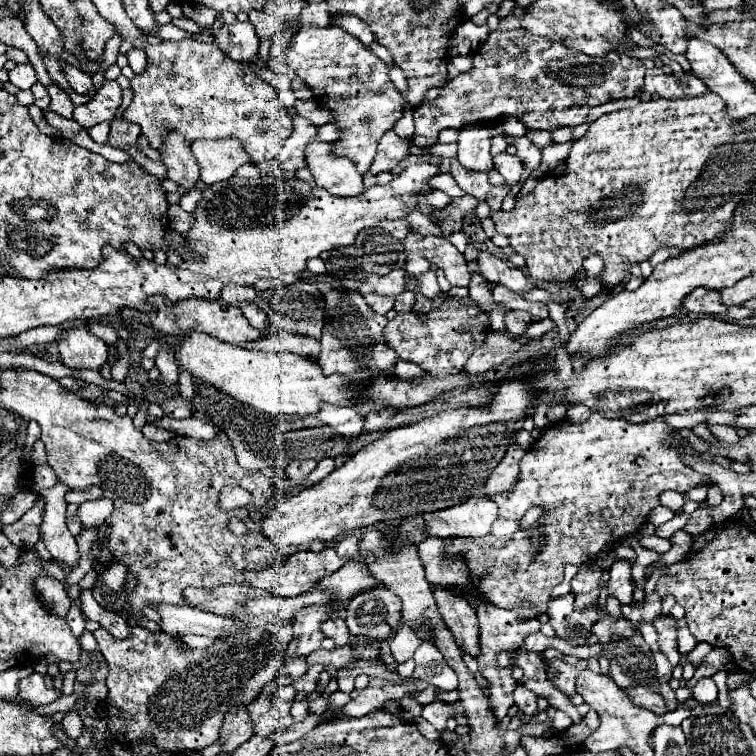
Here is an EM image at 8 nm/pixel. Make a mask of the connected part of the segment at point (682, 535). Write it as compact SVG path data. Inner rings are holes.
M679 530L671 536L671 550L667 554L661 556L661 560L657 562L657 566L665 566L665 564L675 564L675 562L681 562L683 558L687 558L691 546L693 546L693 538L685 532L685 530Z

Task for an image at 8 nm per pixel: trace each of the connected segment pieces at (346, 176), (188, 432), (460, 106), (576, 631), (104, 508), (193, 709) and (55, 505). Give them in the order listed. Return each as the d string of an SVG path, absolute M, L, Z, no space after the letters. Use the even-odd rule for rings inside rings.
M313 138L305 150L309 170L319 188L343 198L361 196L365 192L361 174L347 158L331 156L331 144Z
M195 416L182 420L169 418L169 421L155 421L153 424L159 428L170 429L177 436L189 436L202 440L209 440L215 437L215 428Z
M517 6L515 12L501 18L499 28L489 32L489 38L487 38L487 44L491 46L493 34L499 32L499 48L479 48L473 56L473 70L469 74L461 74L453 78L441 88L439 98L425 102L413 110L413 118L415 118L413 144L433 146L443 128L459 130L463 124L469 124L469 122L483 124L483 122L499 120L503 116L513 116L519 122L523 122L525 128L531 128L531 130L555 130L561 126L577 126L585 122L593 106L599 106L617 98L635 96L635 92L643 86L645 66L641 60L635 60L631 56L617 56L613 60L611 56L615 54L609 54L607 58L589 58L585 54L567 54L561 58L547 58L545 48L553 46L553 42L531 36L529 32L525 32L525 28L521 28L524 12L524 8Z
M605 572L601 576L601 586L591 594L583 594L583 596L567 594L567 596L553 598L549 602L549 608L547 608L549 624L555 628L555 634L559 638L567 640L573 646L587 642L587 638L591 636L589 628L599 618L593 604L599 600L599 590L607 584L607 580L609 580L609 574Z
M99 498L91 502L83 502L78 509L78 516L81 518L81 524L87 529L99 528L113 512L111 500Z
M309 590L303 592L295 598L277 598L273 594L265 598L257 598L247 602L239 612L235 612L235 620L243 622L247 626L245 636L237 638L215 638L213 648L207 650L191 650L189 646L183 644L185 652L177 650L177 640L171 638L165 632L149 632L141 626L133 628L133 636L127 640L117 640L113 638L107 630L99 628L93 632L101 654L109 662L109 676L107 676L107 688L109 688L109 708L107 708L107 728L115 734L119 742L125 744L135 744L137 740L147 740L155 738L157 746L161 746L167 752L173 754L183 754L191 750L203 750L205 746L213 744L219 738L221 726L223 726L223 716L239 706L239 704L251 704L255 696L261 692L261 688L275 678L277 674L277 660L265 658L265 646L267 654L271 654L273 648L281 648L283 640L273 636L277 632L277 626L285 626L291 622L293 614L305 606L311 604L325 604L331 602L331 594L319 592L319 590Z
M55 484L41 494L47 502L41 524L41 538L45 540L45 548L51 552L51 556L73 570L79 564L79 548L75 536L67 530L65 524L65 492L67 486Z

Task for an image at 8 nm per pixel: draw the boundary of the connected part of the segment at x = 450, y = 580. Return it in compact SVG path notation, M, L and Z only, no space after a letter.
M429 536L419 544L419 560L425 568L427 582L431 586L443 586L443 588L457 586L463 592L471 592L473 584L469 578L469 568L463 556L455 558L455 554L445 552L449 542L451 538L439 540L435 536Z

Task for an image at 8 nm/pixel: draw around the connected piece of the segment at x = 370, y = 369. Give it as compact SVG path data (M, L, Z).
M317 284L317 288L325 296L325 310L327 310L327 326L323 328L321 338L321 354L317 358L317 364L327 372L343 372L343 376L351 376L351 380L369 380L369 376L375 376L375 372L387 372L387 376L395 376L395 362L397 352L389 348L389 344L383 338L383 328L389 322L385 316L375 314L363 300L361 294L345 292L339 286L329 284Z

